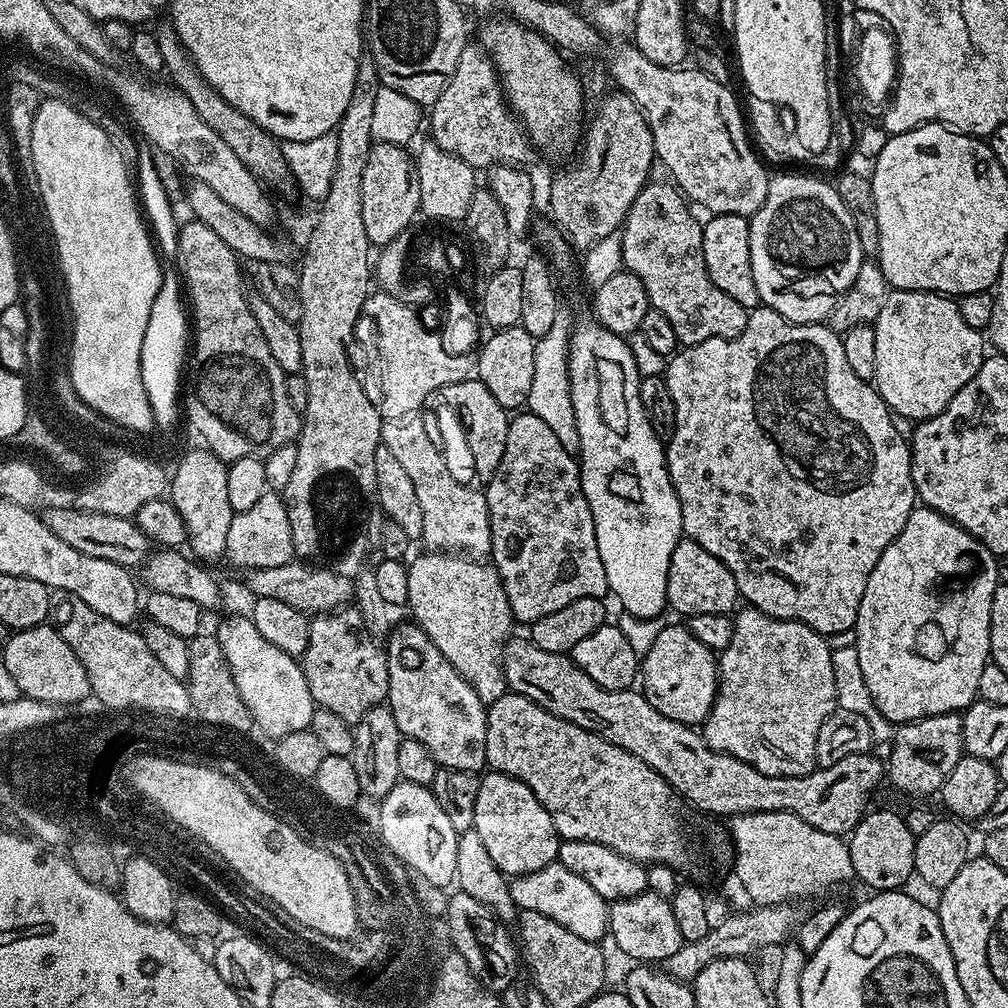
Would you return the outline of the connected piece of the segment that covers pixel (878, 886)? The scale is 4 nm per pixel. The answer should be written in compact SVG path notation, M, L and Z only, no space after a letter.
M869 811L858 822L858 826L852 829L846 843L850 850L850 862L852 863L852 875L858 881L861 880L866 887L876 892L894 892L905 887L908 879L913 879L916 867L914 866L914 846L916 835L906 826L903 815L896 812Z

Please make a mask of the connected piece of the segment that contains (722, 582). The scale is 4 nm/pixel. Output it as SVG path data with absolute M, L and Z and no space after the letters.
M681 538L678 546L674 546L674 554L670 554L666 598L671 611L676 611L680 618L687 618L694 614L731 613L740 600L740 591L734 582L734 574L730 574L730 570L726 570L726 566L718 562L718 558L710 554L710 550L702 550L698 542Z

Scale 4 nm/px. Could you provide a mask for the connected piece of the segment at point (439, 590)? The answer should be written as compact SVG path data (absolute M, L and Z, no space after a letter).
M428 550L425 553L425 556L420 556L408 564L410 594L407 611L414 623L432 639L434 646L442 650L442 658L446 658L446 662L450 662L450 666L454 666L454 670L462 674L462 678L470 684L474 694L478 694L480 701L486 706L498 702L498 698L502 698L504 693L509 691L502 661L504 645L513 635L514 627L510 602L506 602L502 578L491 563L480 558L447 550Z

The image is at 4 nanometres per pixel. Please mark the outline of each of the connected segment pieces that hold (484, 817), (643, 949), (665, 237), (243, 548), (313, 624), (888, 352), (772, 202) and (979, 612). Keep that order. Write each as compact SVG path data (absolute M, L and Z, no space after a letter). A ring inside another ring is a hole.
M489 771L487 775L480 776L478 802L474 802L472 827L482 837L482 842L486 846L490 858L494 858L494 866L498 866L498 870L502 870L505 876L515 878L534 874L546 866L557 863L561 838L554 830L554 822L550 822L550 814L546 814L542 802L538 802L538 798L534 798L531 790L512 776L494 771Z
M643 892L634 898L617 900L608 910L608 931L613 940L632 962L662 962L686 942L678 934L678 921L674 919L671 900L653 892Z
M649 182L634 198L619 233L623 267L642 282L649 305L666 314L681 345L706 342L706 338L738 338L746 330L749 309L738 306L710 282L706 258L702 258L703 223L696 221L689 201L675 183L667 183Z
M270 490L258 498L250 510L235 513L226 534L226 560L237 564L240 570L265 568L266 566L286 566L294 560L294 542L290 539L290 518L286 518L286 506L279 491Z
M345 606L334 612L326 612L323 614L316 614L310 620L310 638L306 642L306 650L302 657L302 667L306 674L306 686L310 686L310 694L312 700L317 708L325 708L330 710L331 713L336 714L338 718L342 718L348 724L356 725L362 718L362 714L366 714L366 710L370 710L376 704L383 704L388 699L388 658L383 647L378 645L377 637L371 636L364 629L364 618L361 616L359 609L356 606Z
M889 291L886 306L882 306L882 314L878 314L874 327L874 387L893 412L905 415L913 422L929 420L942 414L942 410L950 406L950 398L954 398L954 394L958 394L958 390L962 390L962 386L966 386L966 382L970 382L970 378L978 374L986 358L986 340L981 329L971 328L962 318L959 303L953 297L942 296L939 292Z
M776 176L768 181L766 202L762 202L760 209L750 217L750 266L754 270L754 286L758 286L760 303L763 307L773 308L782 314L784 320L792 320L795 324L815 324L827 321L830 310L839 302L846 290L850 290L850 282L858 275L858 270L865 262L864 251L858 242L858 230L854 226L854 218L846 206L842 206L842 198L838 198L835 187L824 180L815 180L812 176Z
M917 506L913 508L906 526L902 526L902 534L882 550L882 558L878 558L878 566L874 566L870 574L870 582L866 582L866 594L862 594L862 602L858 606L856 619L856 649L858 650L858 663L862 665L862 675L866 677L866 686L870 689L870 698L874 698L874 706L893 726L906 722L921 720L934 714L954 712L963 713L965 708L972 705L978 696L978 678L982 670L990 662L990 601L994 599L994 590L998 583L998 570L996 569L996 556L978 538L974 538L962 526L953 520L947 520L932 508Z

